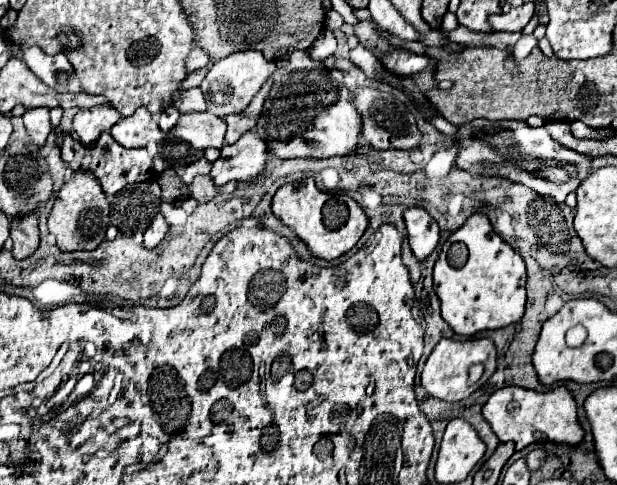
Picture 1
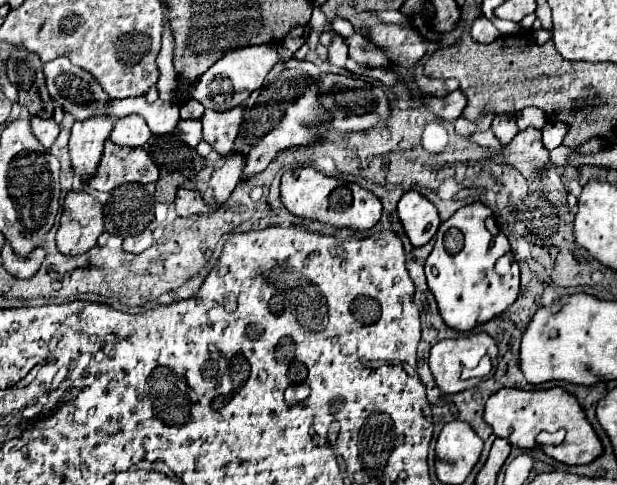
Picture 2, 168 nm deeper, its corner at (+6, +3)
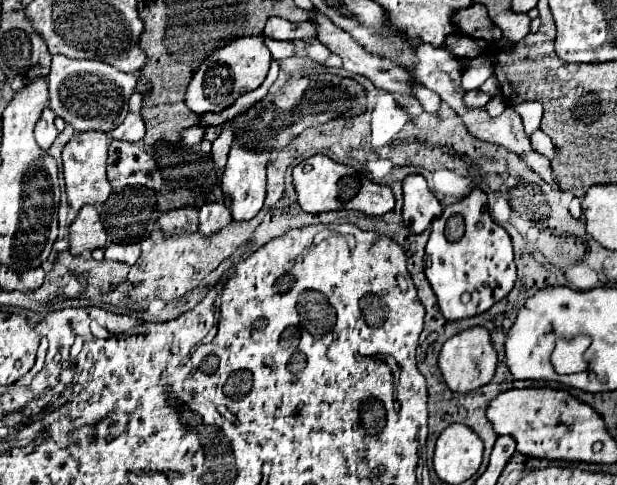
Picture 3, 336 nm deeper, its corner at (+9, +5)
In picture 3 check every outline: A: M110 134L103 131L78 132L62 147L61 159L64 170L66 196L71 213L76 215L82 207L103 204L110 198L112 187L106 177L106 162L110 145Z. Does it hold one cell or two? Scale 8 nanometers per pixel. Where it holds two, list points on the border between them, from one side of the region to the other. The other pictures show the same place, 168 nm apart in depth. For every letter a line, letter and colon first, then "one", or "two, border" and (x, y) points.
A: one

